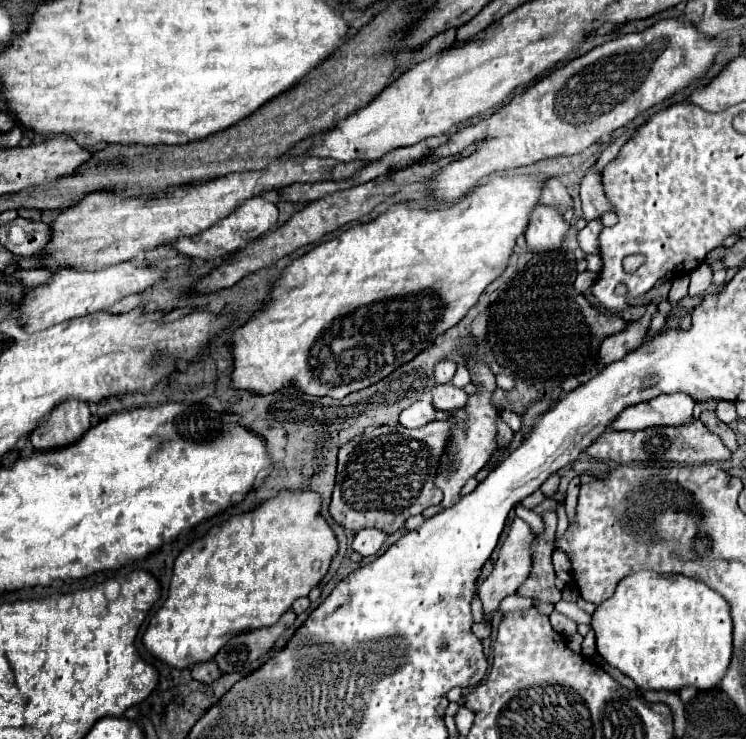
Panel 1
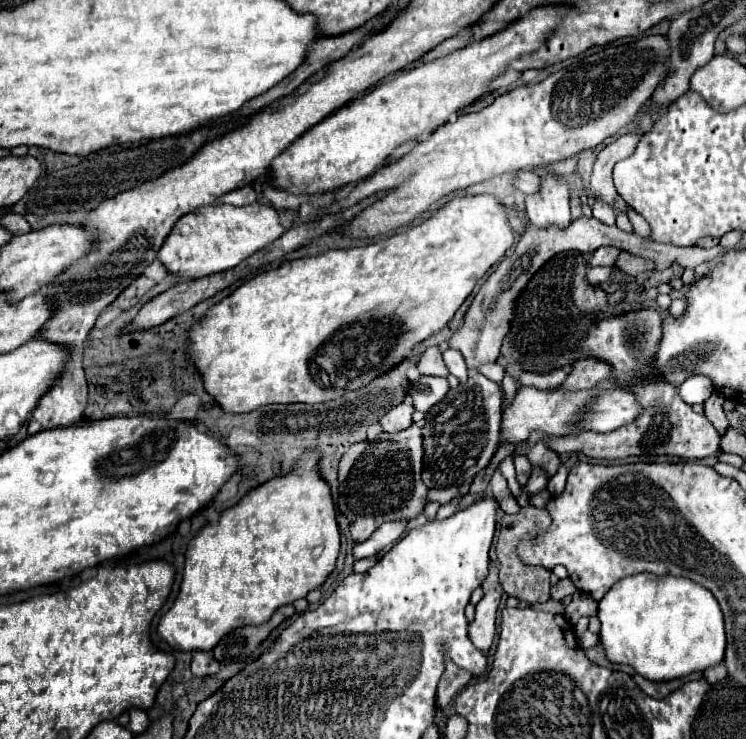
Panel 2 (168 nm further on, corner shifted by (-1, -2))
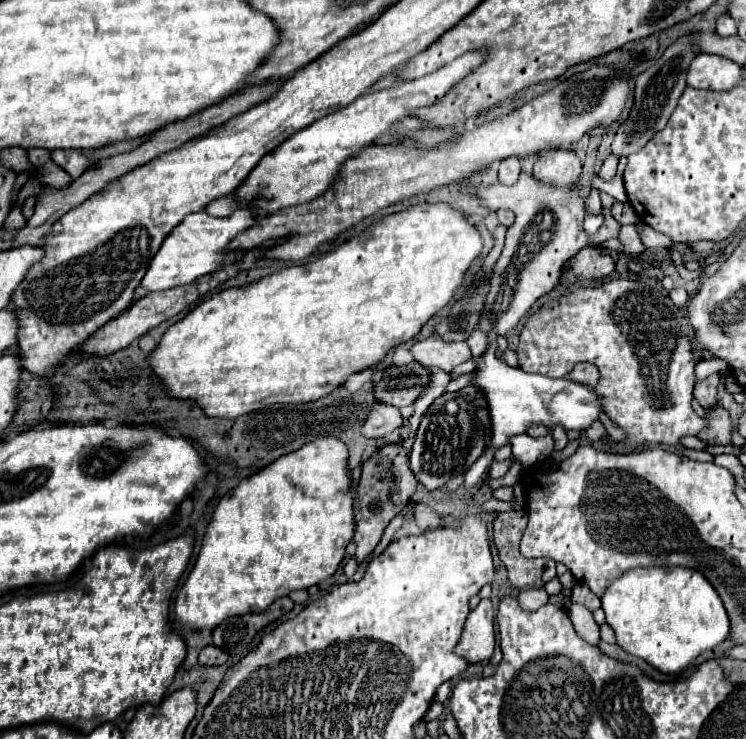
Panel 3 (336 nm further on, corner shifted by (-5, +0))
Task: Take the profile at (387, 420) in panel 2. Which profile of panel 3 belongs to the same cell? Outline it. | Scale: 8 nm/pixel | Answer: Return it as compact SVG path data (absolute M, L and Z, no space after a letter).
M378 403L372 413L368 415L364 427L362 427L362 433L366 437L384 437L388 433L394 433L396 429L400 429L404 425L404 417L400 413L398 407L394 405L388 405L388 403Z

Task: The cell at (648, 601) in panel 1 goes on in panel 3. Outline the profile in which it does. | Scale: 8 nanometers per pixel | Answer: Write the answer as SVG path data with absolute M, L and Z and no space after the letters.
M686 567L626 571L602 595L602 609L606 623L614 629L616 643L660 673L680 673L698 655L724 643L730 631L726 609L714 587L704 575Z

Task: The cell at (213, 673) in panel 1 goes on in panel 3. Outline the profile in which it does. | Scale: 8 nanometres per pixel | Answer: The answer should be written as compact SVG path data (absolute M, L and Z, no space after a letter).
M206 645L198 657L200 665L222 665L226 661L228 661L228 655L224 651L218 651L218 647L214 645Z

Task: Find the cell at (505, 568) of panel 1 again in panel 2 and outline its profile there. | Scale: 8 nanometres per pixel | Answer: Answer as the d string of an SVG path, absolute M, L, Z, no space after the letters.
M488 591L476 605L474 621L468 627L468 637L480 651L490 649L494 641L498 603L500 603L500 591Z

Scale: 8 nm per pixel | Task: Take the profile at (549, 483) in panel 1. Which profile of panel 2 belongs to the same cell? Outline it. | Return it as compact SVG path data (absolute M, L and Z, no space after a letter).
M539 441L534 446L528 447L526 442L519 443L512 457L525 454L533 466L541 466L551 478L554 476L561 464L559 456L554 451L548 449L543 441Z

